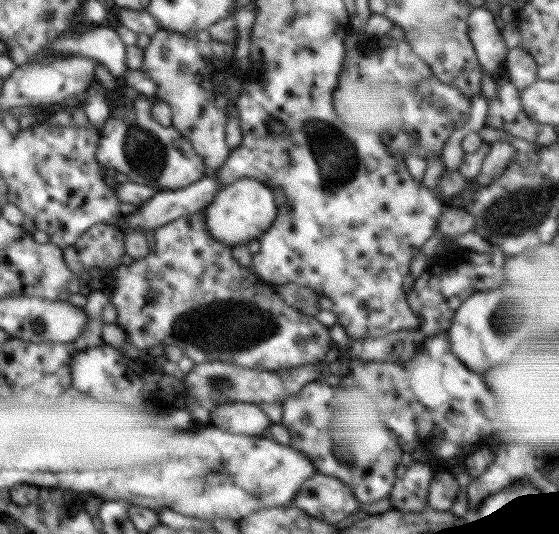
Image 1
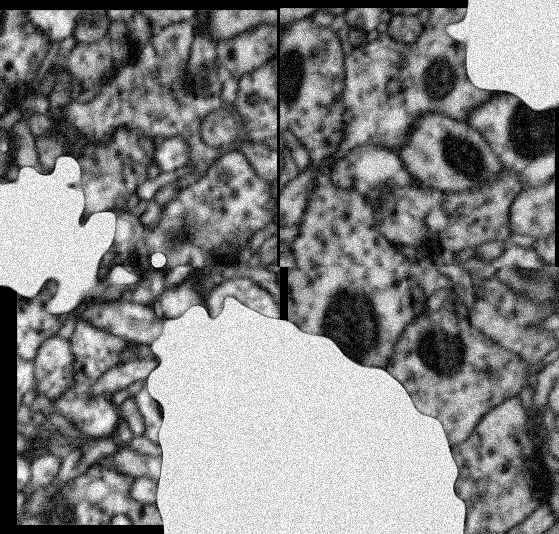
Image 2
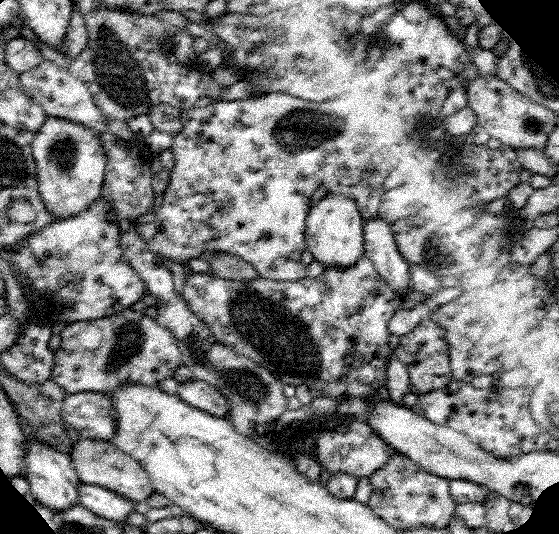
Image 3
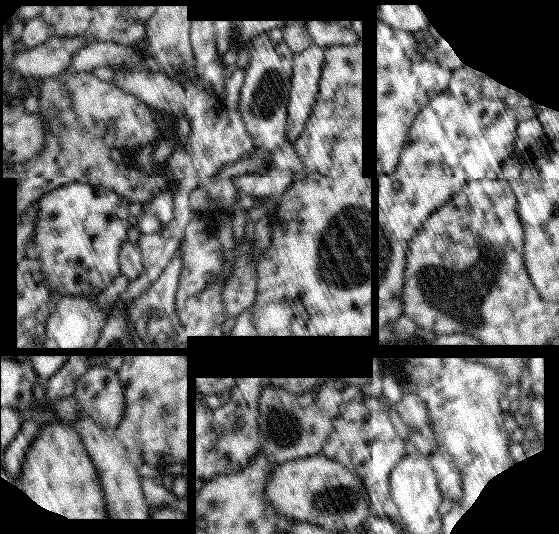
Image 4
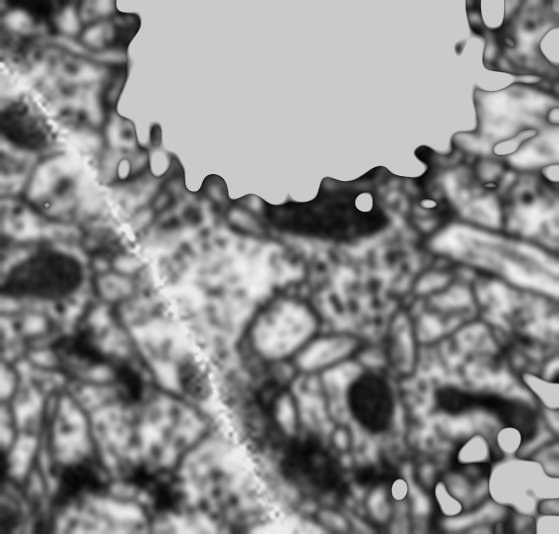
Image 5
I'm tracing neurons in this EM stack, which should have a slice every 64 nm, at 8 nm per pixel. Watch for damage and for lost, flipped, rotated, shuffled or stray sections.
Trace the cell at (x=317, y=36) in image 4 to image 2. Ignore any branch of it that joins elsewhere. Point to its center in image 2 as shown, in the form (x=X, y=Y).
(x=147, y=491)

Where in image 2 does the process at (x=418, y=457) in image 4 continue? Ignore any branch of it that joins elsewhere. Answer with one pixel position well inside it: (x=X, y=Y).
(x=538, y=211)

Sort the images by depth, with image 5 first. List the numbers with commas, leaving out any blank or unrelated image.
5, 3, 1, 2, 4

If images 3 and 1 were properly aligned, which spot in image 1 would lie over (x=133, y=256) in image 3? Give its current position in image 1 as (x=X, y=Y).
(x=393, y=350)

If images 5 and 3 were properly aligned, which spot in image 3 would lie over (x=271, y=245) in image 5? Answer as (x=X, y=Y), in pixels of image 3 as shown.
(x=261, y=267)

